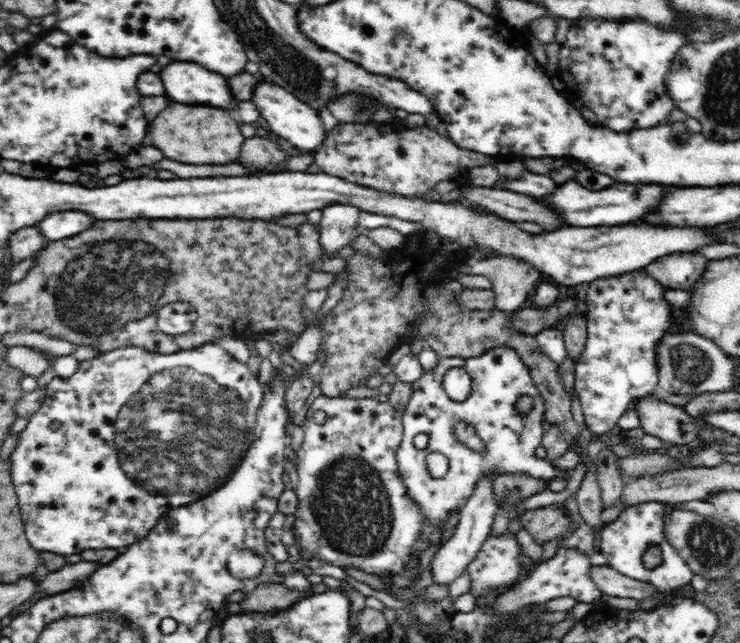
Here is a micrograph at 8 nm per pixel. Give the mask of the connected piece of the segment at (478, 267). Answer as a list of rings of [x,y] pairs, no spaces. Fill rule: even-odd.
[[[500,255],[490,260],[468,260],[462,266],[461,274],[482,274],[492,283],[496,297],[494,308],[514,311],[520,308],[530,292],[540,284],[542,273],[528,261]]]

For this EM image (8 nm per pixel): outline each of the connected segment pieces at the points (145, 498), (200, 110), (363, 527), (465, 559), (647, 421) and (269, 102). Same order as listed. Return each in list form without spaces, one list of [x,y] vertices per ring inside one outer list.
[[[206,342],[190,350],[178,350],[174,354],[150,352],[138,346],[116,348],[116,350],[100,353],[92,360],[79,362],[72,376],[69,378],[55,376],[46,387],[46,396],[43,398],[42,406],[29,416],[28,424],[18,434],[17,444],[11,454],[12,482],[21,508],[24,526],[26,526],[26,538],[32,540],[32,546],[36,551],[54,552],[62,556],[80,554],[88,549],[92,551],[125,549],[142,540],[156,526],[162,515],[167,515],[175,508],[186,506],[220,488],[245,456],[245,450],[252,440],[256,414],[260,410],[263,399],[263,388],[260,387],[260,380],[255,374],[250,372],[246,364],[235,360],[218,343],[214,342]]]
[[[172,104],[152,124],[152,142],[166,158],[184,164],[226,164],[238,160],[243,150],[244,136],[238,128],[234,112],[210,106]]]
[[[318,396],[305,415],[304,440],[297,451],[298,485],[295,490],[299,503],[295,522],[290,530],[299,535],[296,540],[306,556],[301,564],[311,558],[332,566],[355,567],[367,574],[402,572],[408,560],[414,560],[412,549],[423,549],[419,538],[423,516],[419,507],[409,498],[397,473],[395,452],[403,436],[402,412],[390,403],[375,398]]]
[[[490,472],[479,481],[479,484],[476,484],[472,496],[468,498],[467,504],[464,504],[464,508],[460,512],[460,520],[454,528],[452,536],[438,548],[438,552],[431,562],[435,584],[449,586],[466,571],[470,562],[473,562],[480,552],[482,544],[490,537],[490,530],[492,530],[492,523],[498,509],[498,502],[495,501],[492,492],[492,483],[498,475],[500,475],[499,472]]]
[[[658,393],[634,400],[631,407],[636,410],[640,421],[640,429],[644,430],[646,434],[658,437],[664,442],[680,446],[693,445],[699,442],[698,433],[700,432],[700,426],[696,424],[695,417],[684,412],[681,406],[659,399]]]
[[[260,81],[256,85],[256,90],[252,94],[252,100],[261,117],[268,121],[268,128],[277,136],[277,138],[286,139],[298,149],[306,151],[315,151],[322,146],[322,142],[327,139],[328,131],[324,129],[320,114],[310,109],[308,105],[300,103],[296,96],[286,91],[272,82]]]

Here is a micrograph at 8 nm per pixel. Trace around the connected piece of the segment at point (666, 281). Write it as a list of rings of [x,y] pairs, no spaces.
[[[698,252],[672,253],[648,264],[644,271],[660,280],[665,288],[690,293],[692,286],[704,274],[708,262],[709,260]]]

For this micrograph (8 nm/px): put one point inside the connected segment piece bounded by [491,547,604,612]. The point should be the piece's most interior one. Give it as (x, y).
(567, 573)

